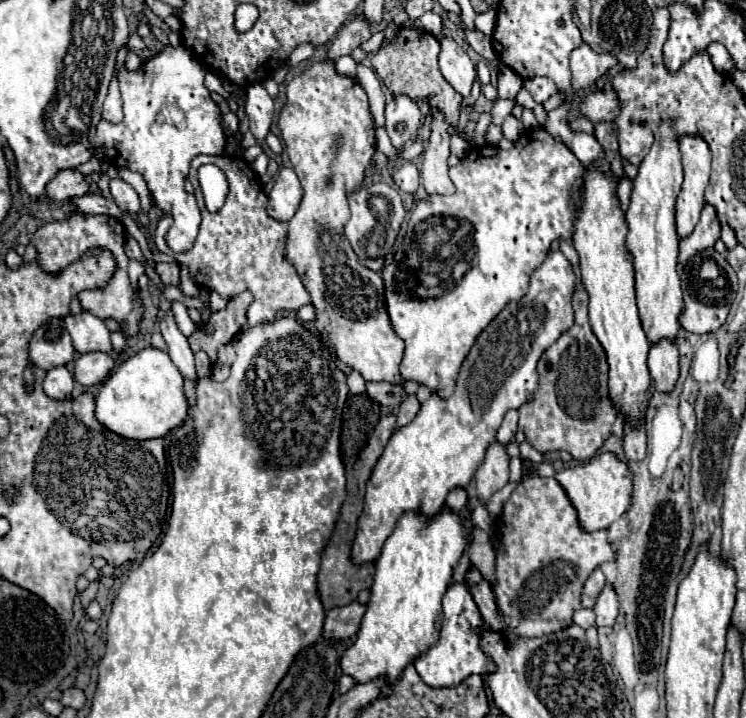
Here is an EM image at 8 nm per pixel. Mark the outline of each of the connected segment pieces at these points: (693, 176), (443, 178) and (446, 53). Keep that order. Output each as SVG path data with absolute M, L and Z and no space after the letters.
M683 137L681 153L683 153L685 181L681 193L677 195L675 215L679 237L687 237L695 229L701 209L705 205L703 193L711 173L711 153L703 137Z
M441 111L433 113L433 125L431 125L431 137L427 143L427 149L423 153L423 167L421 167L421 179L427 193L439 193L449 195L455 191L453 181L449 179L447 171L447 159L449 159L449 133L447 123L443 119Z
M441 37L439 69L457 93L461 93L463 97L471 95L471 85L477 77L475 65L465 53L465 49L451 37Z

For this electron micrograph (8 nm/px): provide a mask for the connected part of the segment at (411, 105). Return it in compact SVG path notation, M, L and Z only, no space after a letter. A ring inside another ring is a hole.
M397 95L387 103L385 129L395 149L403 149L405 143L413 141L419 123L421 123L421 111L413 99Z

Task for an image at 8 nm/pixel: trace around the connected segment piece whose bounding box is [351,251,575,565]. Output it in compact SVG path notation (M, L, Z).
M551 251L531 275L531 289L523 301L509 303L477 337L471 353L463 361L453 395L441 399L433 393L421 403L417 417L393 433L367 481L365 507L357 521L357 537L351 551L355 563L361 565L379 557L385 539L393 533L397 519L405 511L419 509L425 515L435 515L443 507L449 491L469 485L485 459L487 447L495 441L505 413L533 399L539 357L573 325L573 289L571 263L561 251Z

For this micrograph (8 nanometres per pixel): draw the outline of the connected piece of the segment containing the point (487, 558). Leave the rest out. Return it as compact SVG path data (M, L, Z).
M475 527L473 541L469 545L469 557L471 557L471 563L481 571L481 575L485 577L485 581L489 581L495 587L497 585L495 551L493 551L493 543L491 543L487 531Z

